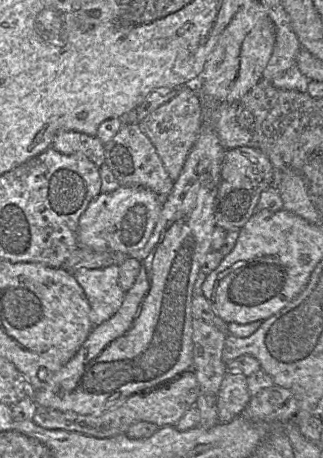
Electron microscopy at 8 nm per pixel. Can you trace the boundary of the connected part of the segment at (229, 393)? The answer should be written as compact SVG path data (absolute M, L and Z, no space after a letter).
M228 370L217 393L219 423L229 423L243 414L250 399L247 377Z

